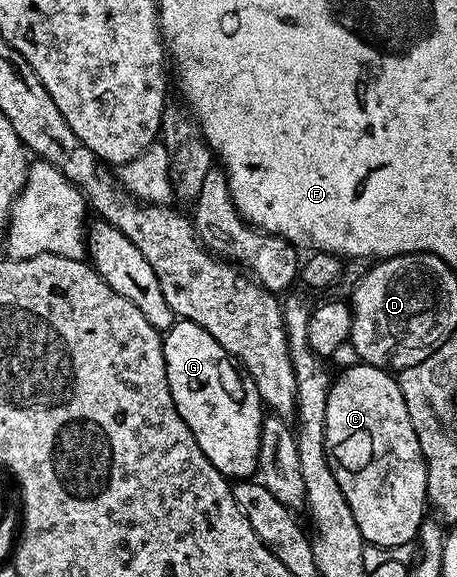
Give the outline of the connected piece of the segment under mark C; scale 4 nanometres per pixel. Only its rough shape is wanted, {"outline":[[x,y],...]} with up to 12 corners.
{"outline":[[400,381],[328,385],[324,442],[365,544],[420,535],[428,463]]}

